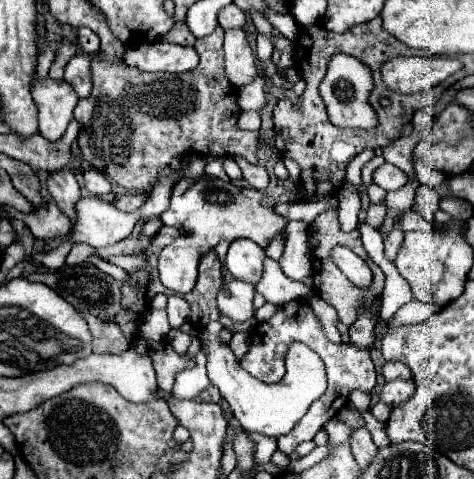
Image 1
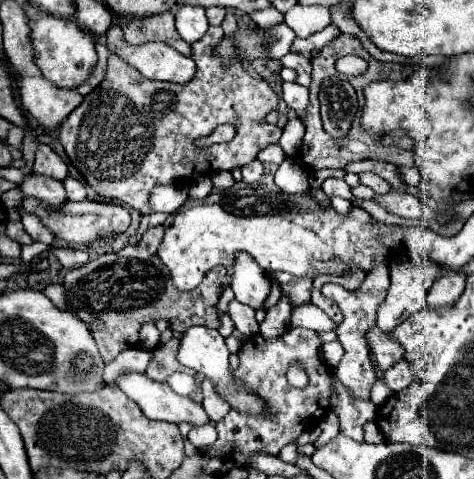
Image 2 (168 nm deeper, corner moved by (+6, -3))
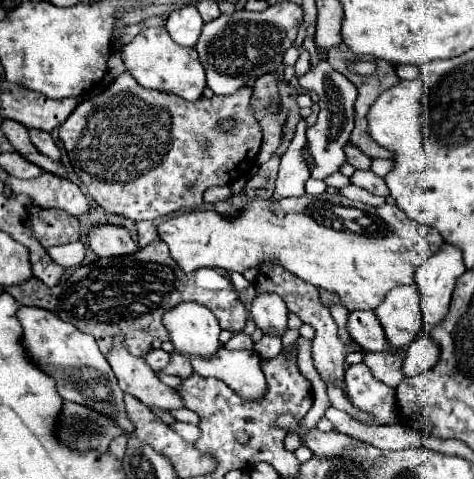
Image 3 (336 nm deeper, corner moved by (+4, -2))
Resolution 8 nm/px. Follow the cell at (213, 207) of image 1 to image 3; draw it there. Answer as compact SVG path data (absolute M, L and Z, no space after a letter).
M326 192L320 196L304 194L280 200L254 196L236 216L222 216L216 210L190 210L164 220L158 226L158 236L168 244L172 258L186 274L192 274L198 268L224 268L242 274L250 268L262 266L262 262L278 262L304 282L310 282L316 288L334 290L348 310L374 310L394 286L414 284L416 268L438 252L444 242L438 230L430 226L424 226L422 240L422 224L410 220L398 206L384 204L374 208Z

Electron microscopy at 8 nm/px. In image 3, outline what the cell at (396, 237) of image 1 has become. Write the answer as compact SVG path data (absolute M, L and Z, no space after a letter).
M346 144L344 152L346 152L346 162L348 162L348 164L352 164L354 168L364 168L364 170L368 170L368 168L370 168L372 158L368 158L366 154L362 154L358 148L352 148L350 144Z

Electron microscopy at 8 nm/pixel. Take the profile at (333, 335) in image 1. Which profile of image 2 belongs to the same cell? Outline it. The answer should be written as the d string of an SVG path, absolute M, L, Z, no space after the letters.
M338 340L326 343L324 347L321 347L321 357L324 359L324 363L332 369L340 363L343 354L344 349Z

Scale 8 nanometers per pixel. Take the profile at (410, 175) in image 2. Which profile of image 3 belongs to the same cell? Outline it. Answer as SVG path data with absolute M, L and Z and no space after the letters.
M372 160L372 172L378 176L388 176L394 170L394 160Z

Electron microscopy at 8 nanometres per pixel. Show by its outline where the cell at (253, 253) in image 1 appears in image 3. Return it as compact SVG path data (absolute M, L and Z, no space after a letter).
M256 294L252 300L250 314L262 332L276 332L284 334L286 320L288 320L288 308L276 294Z

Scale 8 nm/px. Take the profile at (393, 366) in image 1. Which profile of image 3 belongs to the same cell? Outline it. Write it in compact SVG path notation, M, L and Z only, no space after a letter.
M354 310L354 312L350 312L348 330L350 330L352 338L366 352L392 350L392 346L386 342L386 334L384 334L382 324L378 322L374 310Z

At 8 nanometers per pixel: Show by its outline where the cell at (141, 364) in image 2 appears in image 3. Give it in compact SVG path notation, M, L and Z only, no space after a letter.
M150 348L142 358L152 370L162 370L168 364L168 360L170 360L168 352L164 352L162 348Z

